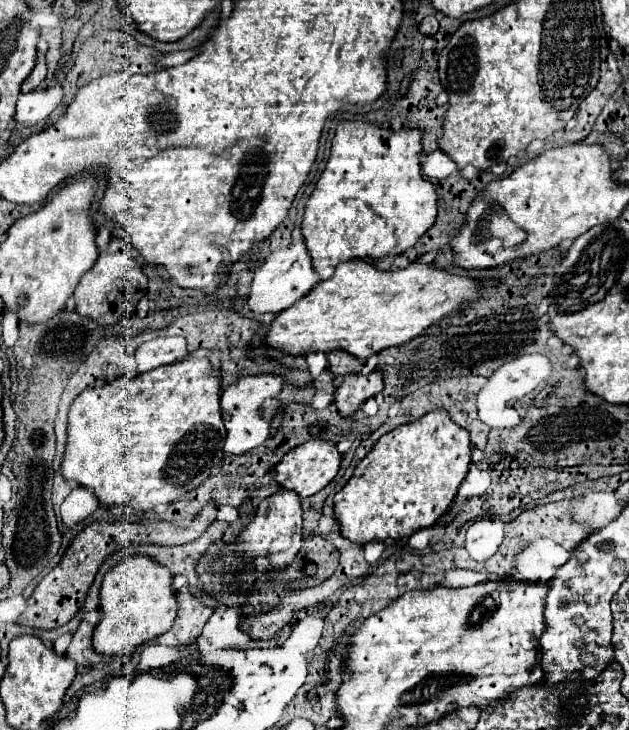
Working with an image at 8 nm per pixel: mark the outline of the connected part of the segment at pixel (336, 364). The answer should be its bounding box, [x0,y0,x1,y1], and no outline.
[327,351,363,375]

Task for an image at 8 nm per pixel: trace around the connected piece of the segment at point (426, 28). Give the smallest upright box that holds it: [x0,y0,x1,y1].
[419,15,439,35]

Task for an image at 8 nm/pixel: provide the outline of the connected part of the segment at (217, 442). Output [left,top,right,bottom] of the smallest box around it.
[61,351,225,511]

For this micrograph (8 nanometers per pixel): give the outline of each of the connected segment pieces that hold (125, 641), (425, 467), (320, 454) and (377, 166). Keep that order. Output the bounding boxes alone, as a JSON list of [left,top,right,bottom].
[[93,555,177,655],[333,409,469,545],[275,441,341,499],[301,121,437,279]]

